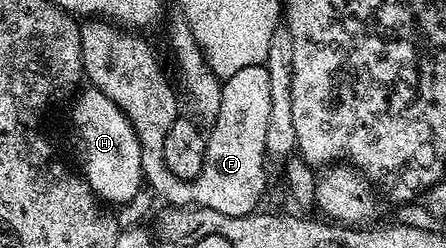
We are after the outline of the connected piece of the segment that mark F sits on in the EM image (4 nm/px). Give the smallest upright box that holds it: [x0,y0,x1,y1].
[79,20,269,217]

